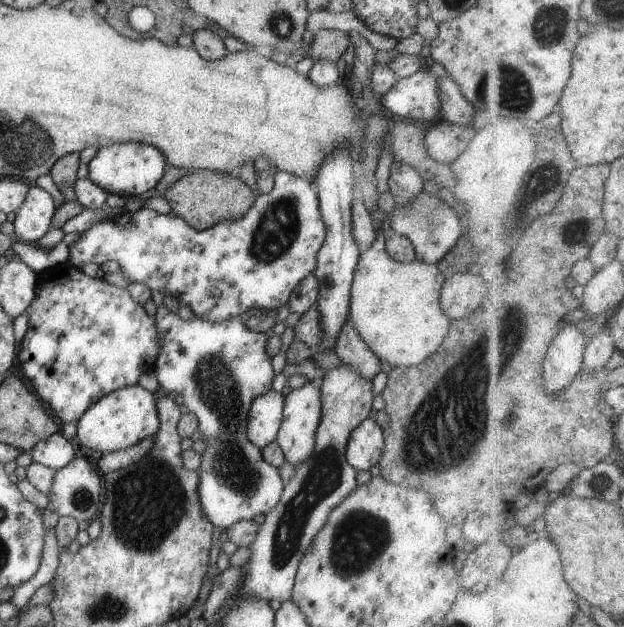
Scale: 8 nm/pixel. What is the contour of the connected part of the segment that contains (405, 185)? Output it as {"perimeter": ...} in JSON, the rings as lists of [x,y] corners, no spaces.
{"perimeter":[[[393,161],[387,185],[395,205],[401,208],[407,206],[423,190],[423,181],[412,167]]]}

